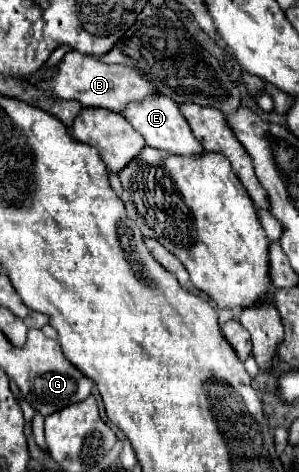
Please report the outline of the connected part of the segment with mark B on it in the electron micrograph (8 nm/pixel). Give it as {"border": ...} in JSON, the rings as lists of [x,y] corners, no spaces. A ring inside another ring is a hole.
{"border":[[[66,52],[58,66],[52,70],[52,76],[38,80],[40,90],[48,90],[64,100],[78,100],[82,106],[98,106],[114,112],[122,112],[128,102],[136,102],[154,92],[150,82],[146,82],[140,74],[134,74],[130,66],[120,64],[104,64],[94,56],[86,56],[80,52]]]}

